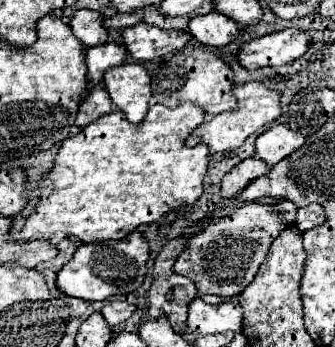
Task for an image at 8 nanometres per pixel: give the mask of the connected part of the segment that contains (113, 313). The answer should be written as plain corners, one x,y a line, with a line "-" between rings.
115,299
115,301
109,301
107,305
103,305
101,315
103,315
105,321
113,327
113,325
123,323
125,319
129,319
133,311
135,311
133,305
129,305
127,301
119,301
119,299

